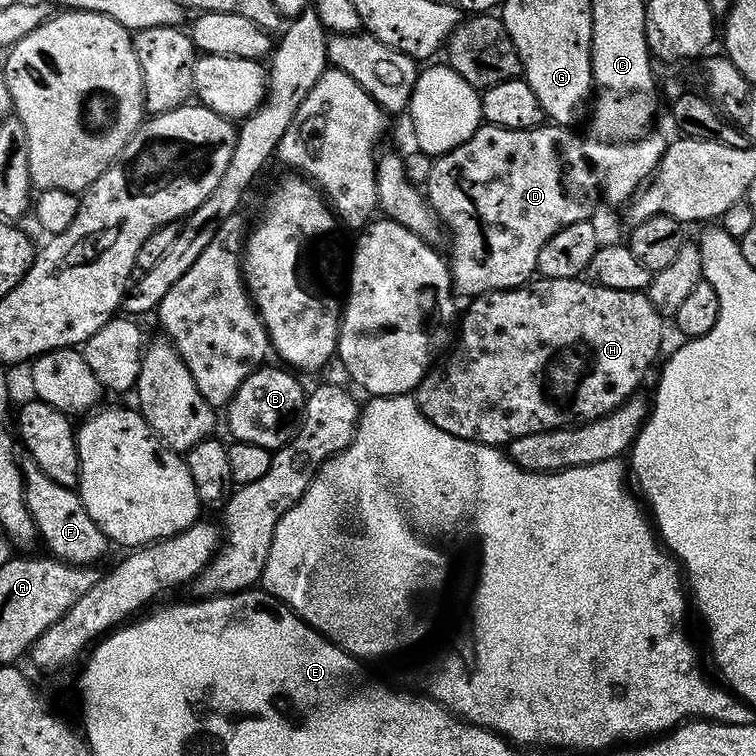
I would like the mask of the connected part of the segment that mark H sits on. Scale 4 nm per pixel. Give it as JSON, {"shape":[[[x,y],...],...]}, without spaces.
{"shape":[[[584,278],[533,279],[519,288],[507,288],[501,292],[483,292],[481,296],[471,297],[468,309],[463,309],[460,324],[460,341],[456,349],[448,356],[445,364],[437,363],[425,376],[414,395],[422,414],[438,426],[438,430],[446,430],[446,434],[454,434],[458,438],[473,440],[479,444],[507,446],[514,438],[522,438],[522,434],[538,434],[555,428],[575,426],[586,420],[596,420],[614,411],[624,400],[637,395],[640,383],[648,376],[656,355],[660,352],[660,343],[664,340],[665,317],[650,302],[643,291],[627,292],[626,290],[610,290],[601,284],[594,284]]]}

